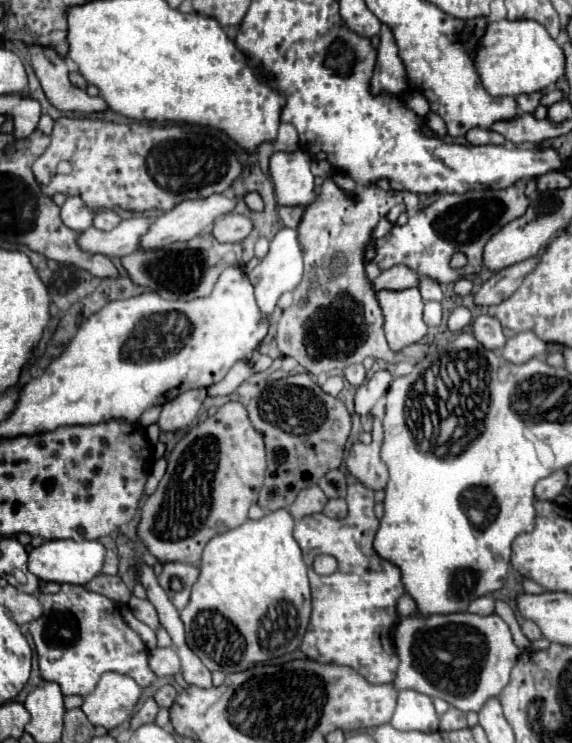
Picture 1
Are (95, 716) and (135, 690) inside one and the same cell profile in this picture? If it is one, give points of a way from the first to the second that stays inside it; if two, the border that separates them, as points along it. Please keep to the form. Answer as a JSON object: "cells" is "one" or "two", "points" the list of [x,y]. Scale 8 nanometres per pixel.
{"cells":"one","points":[[96,718],[116,692]]}

